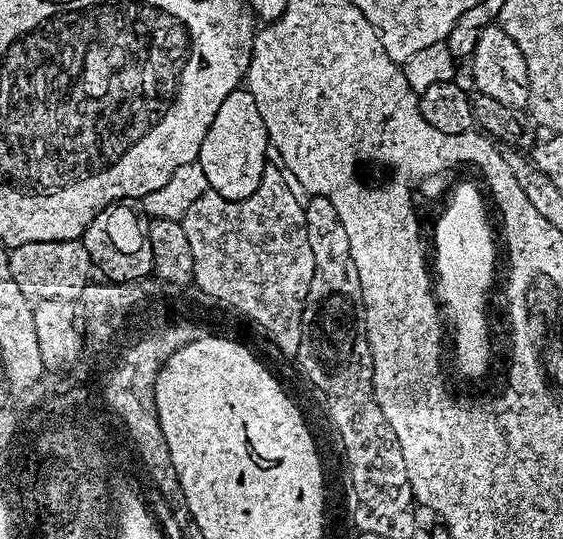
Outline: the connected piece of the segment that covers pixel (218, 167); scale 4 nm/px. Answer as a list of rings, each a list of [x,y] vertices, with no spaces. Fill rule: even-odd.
[[[237,88],[226,96],[226,100],[222,100],[222,108],[218,108],[218,116],[214,116],[214,124],[210,124],[206,140],[202,140],[198,161],[209,190],[231,202],[249,198],[262,180],[265,165],[269,161],[268,154],[268,133],[252,91]]]

